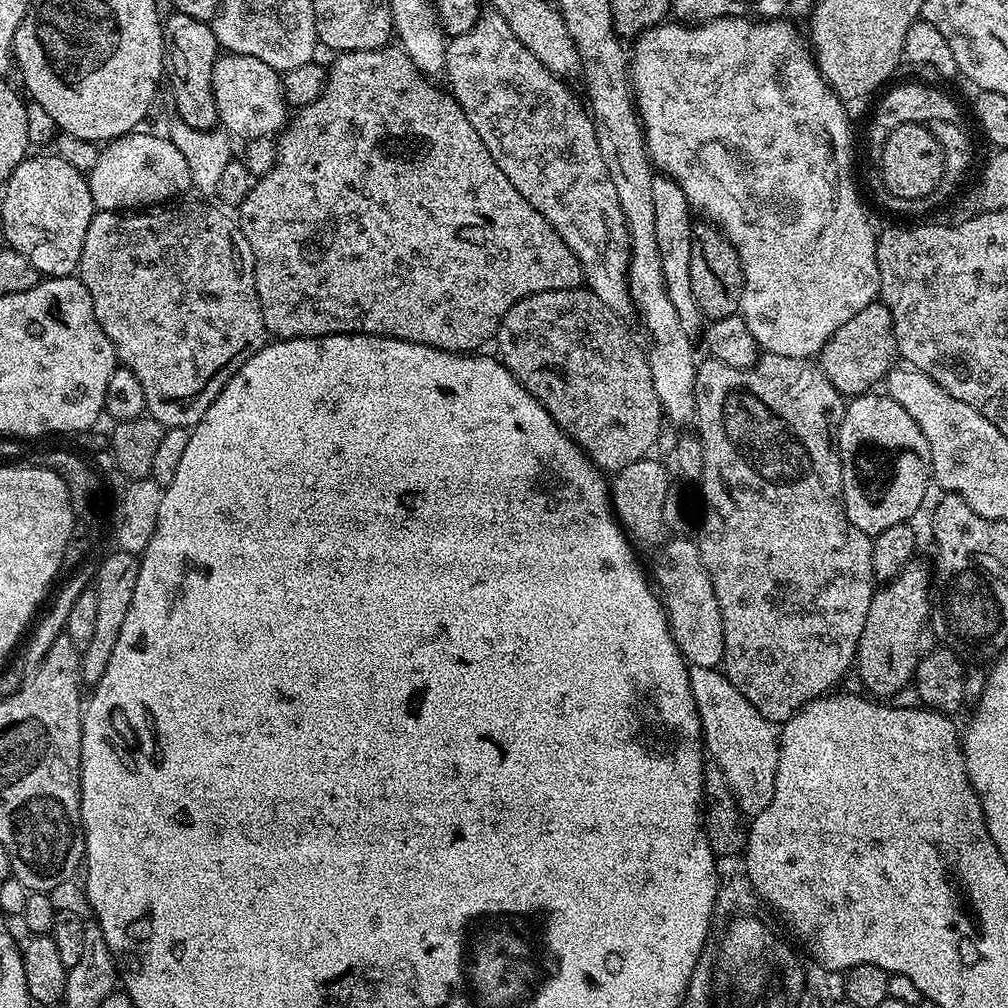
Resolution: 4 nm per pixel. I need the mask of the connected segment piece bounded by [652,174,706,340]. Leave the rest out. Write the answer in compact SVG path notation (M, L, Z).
M663 174L653 175L652 181L654 182L654 238L658 238L658 254L662 258L662 278L670 302L678 312L684 333L690 339L696 340L703 335L706 320L701 314L690 282L690 246L694 212L689 208L686 194L682 194L678 182Z

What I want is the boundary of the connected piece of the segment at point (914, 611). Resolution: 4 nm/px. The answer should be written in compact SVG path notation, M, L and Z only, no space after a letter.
M909 562L894 579L873 591L870 614L866 614L866 626L858 642L854 668L855 671L860 671L860 680L869 688L867 691L876 698L891 698L913 683L918 661L916 647L920 644L920 631L923 628L925 631L930 620L930 572L916 563Z

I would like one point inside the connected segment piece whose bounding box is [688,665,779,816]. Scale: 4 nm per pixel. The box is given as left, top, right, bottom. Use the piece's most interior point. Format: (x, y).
(744, 745)

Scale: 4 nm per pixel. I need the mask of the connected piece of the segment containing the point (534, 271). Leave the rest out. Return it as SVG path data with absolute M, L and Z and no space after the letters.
M399 46L342 52L335 59L336 61L332 65L330 63L327 65L324 89L318 94L318 98L314 98L314 102L310 102L305 108L299 109L279 133L276 140L275 166L253 183L250 194L246 194L246 198L240 203L238 209L240 229L242 234L246 234L246 242L250 242L250 250L254 254L256 293L260 299L264 331L269 337L276 340L297 340L307 336L343 336L345 334L393 336L399 340L409 340L415 344L441 348L444 352L472 354L477 350L483 349L480 347L487 340L489 343L495 337L496 331L500 329L500 323L506 314L506 310L510 310L510 306L514 306L514 302L518 302L530 294L538 294L546 290L570 290L571 288L579 288L585 283L584 271L578 262L578 258L574 258L574 250L570 250L570 246L566 246L566 242L562 242L558 230L554 226L550 226L550 222L546 222L546 218L542 218L542 214L538 214L538 210L534 210L534 206L530 206L530 202L526 202L526 198L522 198L522 194L518 194L518 190L514 190L514 182L510 182L510 178L506 178L506 174L502 174L498 162L494 162L490 150L486 150L486 142L482 142L482 138L478 138L478 130L474 130L474 126L470 126L470 118L466 118L462 106L456 101L451 91L444 89L443 92L436 85L436 82L433 82L424 73L420 72L418 66L414 66L414 62L404 53L404 49Z

